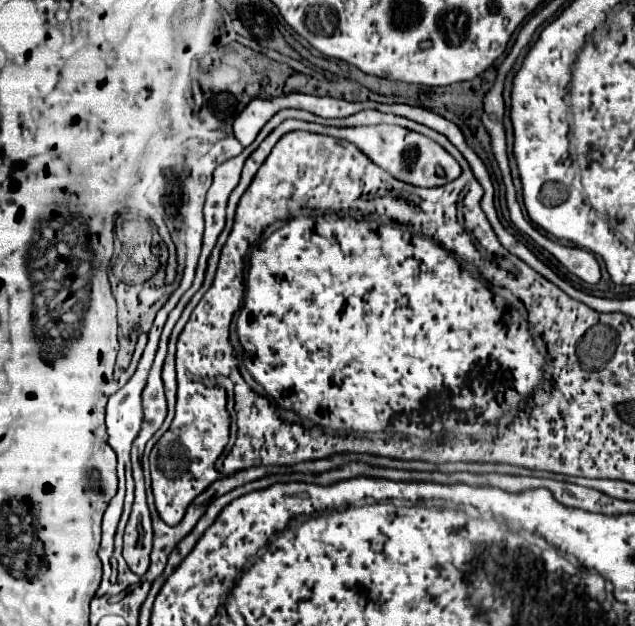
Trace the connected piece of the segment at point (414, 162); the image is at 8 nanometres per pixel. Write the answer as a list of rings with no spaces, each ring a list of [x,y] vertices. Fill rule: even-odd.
[[[397,125],[345,127],[345,141],[359,147],[377,167],[389,171],[389,175],[393,175],[395,179],[415,187],[441,187],[461,175],[457,161],[441,145]]]

